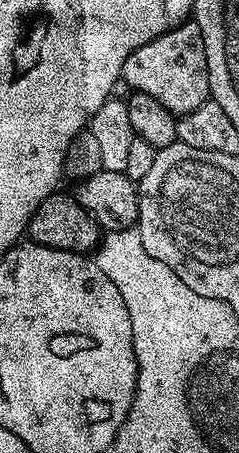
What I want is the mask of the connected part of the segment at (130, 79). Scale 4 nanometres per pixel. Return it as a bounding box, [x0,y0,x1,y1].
[122,21,212,117]

